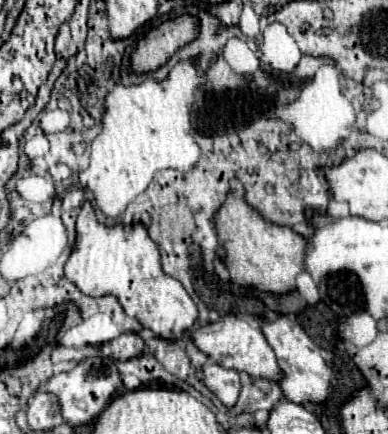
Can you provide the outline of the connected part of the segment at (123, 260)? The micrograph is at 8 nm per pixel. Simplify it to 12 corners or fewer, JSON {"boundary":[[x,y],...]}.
{"boundary":[[90,201],[64,273],[118,297],[164,339],[198,319],[142,223],[112,227]]}

